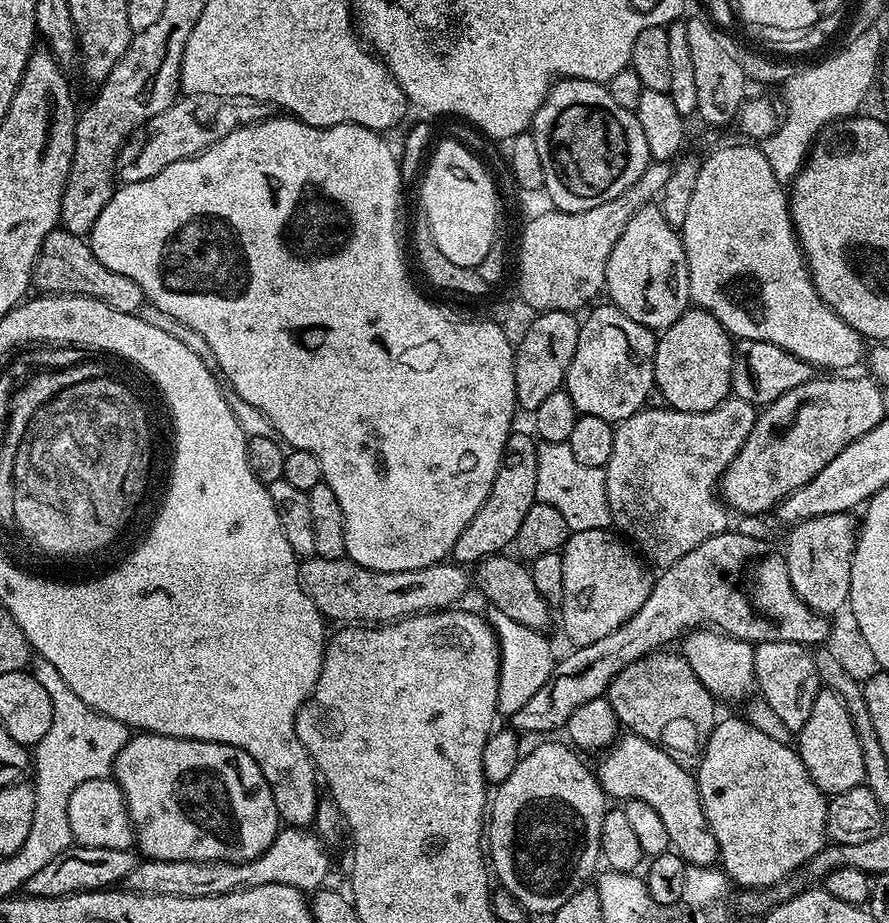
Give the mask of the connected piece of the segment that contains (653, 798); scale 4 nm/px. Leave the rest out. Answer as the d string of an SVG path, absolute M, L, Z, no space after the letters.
M624 734L600 758L598 779L605 793L616 799L613 801L637 800L654 806L670 834L672 848L688 865L713 867L719 861L718 842L708 829L696 777L683 768L685 765L677 757L644 736Z

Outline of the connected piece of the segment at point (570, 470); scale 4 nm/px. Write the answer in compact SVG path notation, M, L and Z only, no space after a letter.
M550 442L537 443L538 454L538 486L537 501L554 506L555 510L566 520L569 533L582 530L607 529L612 524L610 506L606 498L606 474L602 468L582 466L582 462L574 459L570 446Z

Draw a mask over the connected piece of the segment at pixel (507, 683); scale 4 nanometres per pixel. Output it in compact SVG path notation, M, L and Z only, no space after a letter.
M491 609L488 621L500 646L499 702L497 709L506 716L520 710L533 694L547 683L556 665L549 642L537 629L523 626L522 623L507 617L502 611Z

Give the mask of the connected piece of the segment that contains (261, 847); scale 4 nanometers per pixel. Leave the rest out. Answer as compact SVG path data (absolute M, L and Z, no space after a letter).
M137 731L135 734L129 735L126 746L122 746L122 750L118 754L114 765L114 779L116 785L122 790L128 813L132 819L135 847L141 857L149 860L193 860L194 862L221 860L231 864L240 864L243 860L258 858L258 854L265 852L270 846L270 842L274 842L277 832L282 827L280 815L274 806L274 794L270 790L266 778L262 778L262 770L258 770L258 762L254 762L254 758L250 758L250 754L246 754L246 750L242 750L238 746L230 746L213 740L174 738L153 732Z

